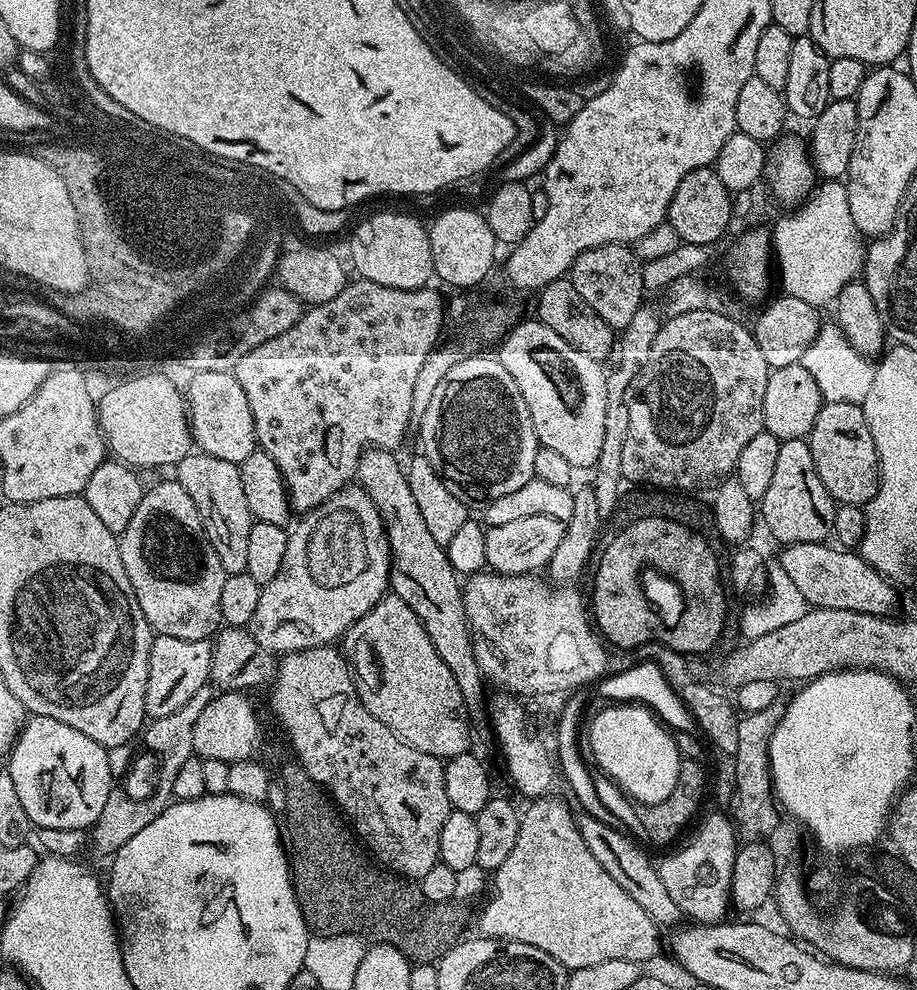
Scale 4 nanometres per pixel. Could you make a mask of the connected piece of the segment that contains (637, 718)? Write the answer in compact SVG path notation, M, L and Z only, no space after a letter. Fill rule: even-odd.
M614 706L616 708L604 708L592 720L592 725L587 725L586 734L588 730L588 744L592 747L592 756L596 759L596 764L625 792L628 796L633 796L637 801L637 805L643 806L645 804L657 804L662 802L662 798L667 798L670 790L674 790L674 782L678 782L678 770L680 769L680 761L682 759L680 751L676 748L676 741L673 733L647 707L644 706Z

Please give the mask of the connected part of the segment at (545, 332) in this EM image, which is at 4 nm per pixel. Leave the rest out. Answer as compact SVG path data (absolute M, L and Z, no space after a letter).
M529 318L519 324L499 341L498 358L526 398L540 447L562 454L573 470L595 469L606 434L605 365L582 350L574 350L562 334L554 334L540 320Z

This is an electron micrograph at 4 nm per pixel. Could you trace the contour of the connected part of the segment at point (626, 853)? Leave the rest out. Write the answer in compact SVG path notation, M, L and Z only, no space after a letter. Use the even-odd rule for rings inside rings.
M585 814L579 817L578 827L582 842L586 842L586 847L602 865L602 870L606 870L606 874L610 874L610 878L614 878L614 882L618 882L618 886L622 886L622 890L626 890L626 894L630 894L630 898L634 898L634 902L638 902L638 906L642 906L642 910L650 914L657 926L676 926L681 923L680 907L676 905L674 898L670 898L666 886L662 886L659 867L654 860L652 864L651 858L626 833L619 832L619 827L612 827Z

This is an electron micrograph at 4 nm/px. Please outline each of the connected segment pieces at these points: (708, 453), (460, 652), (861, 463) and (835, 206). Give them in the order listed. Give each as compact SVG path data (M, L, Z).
M692 310L677 317L667 318L661 323L658 334L654 338L654 346L650 346L650 358L643 372L638 377L638 383L633 387L628 401L630 410L630 426L626 429L626 442L622 442L622 477L625 481L633 480L636 486L655 486L660 490L681 488L684 492L692 492L695 488L711 489L713 485L731 476L736 471L738 458L742 458L742 450L764 431L764 415L762 401L766 399L766 382L770 371L766 358L762 358L762 350L758 350L756 337L747 327L739 324L736 316L712 313L710 310Z
M367 448L360 455L356 480L359 487L378 506L378 514L384 523L384 533L388 539L388 549L392 555L390 573L391 595L402 598L414 614L418 614L418 622L430 634L430 642L434 642L434 650L438 650L438 658L446 662L458 690L462 693L464 708L472 723L474 738L477 743L484 742L489 731L488 693L486 682L474 658L472 631L468 628L468 619L464 609L461 577L450 566L450 558L445 545L434 542L430 530L426 530L426 522L418 511L414 494L410 494L408 473L403 463L396 461L397 453L386 448Z
M850 402L823 403L818 410L818 418L814 418L814 426L807 434L810 454L814 454L814 470L818 470L818 478L822 478L822 486L831 494L837 505L857 504L871 505L876 499L876 493L881 491L882 469L878 450L874 446L874 434L870 434L870 426L866 426L866 414L863 407Z
M821 181L804 203L789 212L771 229L781 291L817 308L831 305L840 290L855 281L864 268L866 248L851 217L848 187L843 181Z

